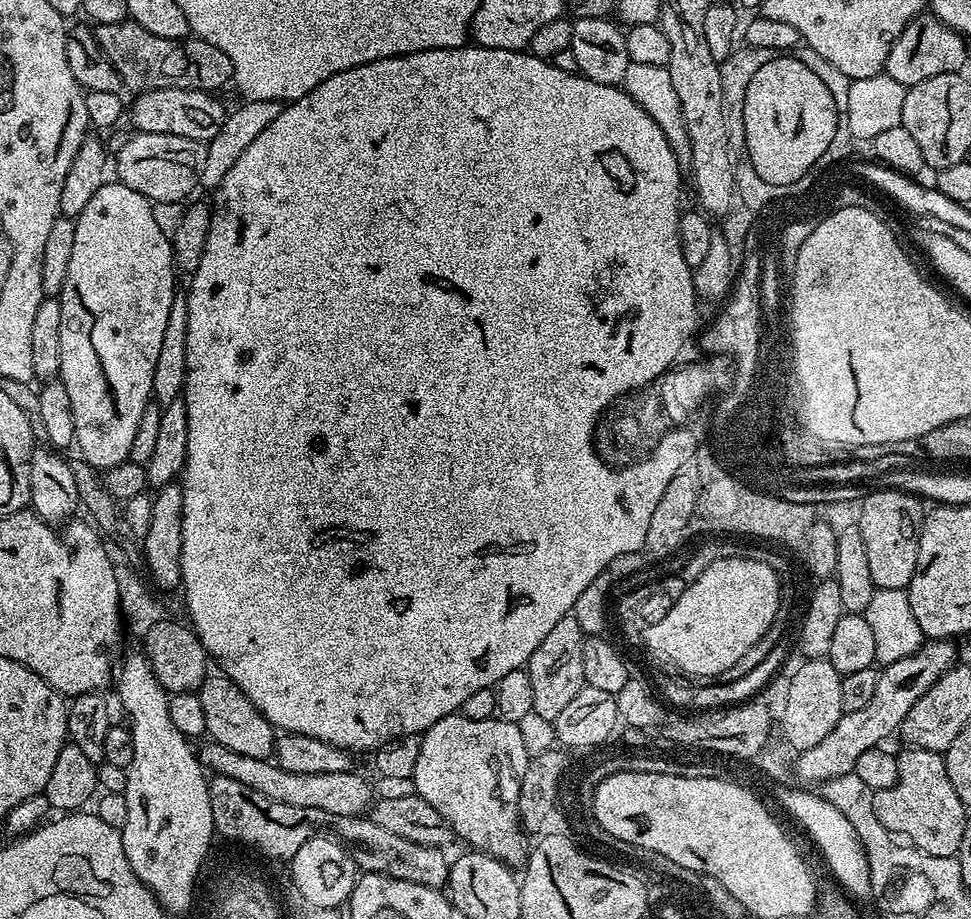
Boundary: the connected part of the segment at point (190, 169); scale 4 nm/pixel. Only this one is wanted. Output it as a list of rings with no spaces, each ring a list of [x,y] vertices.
[[[136,132],[125,139],[121,148],[115,149],[114,176],[119,183],[130,186],[130,190],[138,190],[138,194],[152,201],[153,205],[187,201],[187,196],[197,191],[207,149],[208,145],[203,140],[191,140],[174,134]]]

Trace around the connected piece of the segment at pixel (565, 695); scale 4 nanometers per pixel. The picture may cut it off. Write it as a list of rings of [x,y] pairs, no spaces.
[[[572,614],[554,622],[554,630],[542,638],[538,650],[527,662],[530,682],[534,689],[534,712],[539,717],[555,722],[562,709],[586,687],[582,670],[582,646],[586,635]]]

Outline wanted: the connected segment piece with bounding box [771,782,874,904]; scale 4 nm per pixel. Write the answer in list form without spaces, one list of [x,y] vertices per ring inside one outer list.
[[[780,782],[777,783],[771,797],[784,811],[802,824],[807,837],[813,839],[815,847],[820,854],[823,854],[832,870],[831,875],[838,884],[857,903],[871,903],[874,897],[872,895],[873,883],[870,882],[869,859],[866,858],[865,848],[862,846],[854,826],[851,825],[848,818],[843,817],[834,806],[830,805],[830,802],[821,798],[818,792],[800,788],[792,788]]]

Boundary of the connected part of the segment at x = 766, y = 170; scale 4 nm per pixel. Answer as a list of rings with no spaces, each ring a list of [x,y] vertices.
[[[776,54],[772,61],[755,71],[746,89],[746,159],[757,174],[766,174],[768,180],[792,180],[794,174],[808,167],[810,158],[816,157],[818,150],[824,149],[826,138],[836,130],[836,117],[834,98],[830,98],[830,90],[826,90],[822,78],[818,78],[818,74],[814,74],[814,70],[796,59],[795,55]]]

